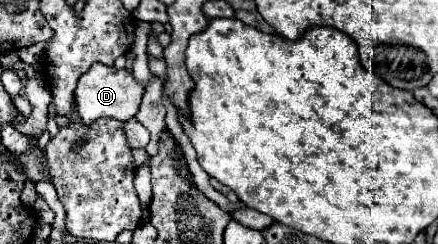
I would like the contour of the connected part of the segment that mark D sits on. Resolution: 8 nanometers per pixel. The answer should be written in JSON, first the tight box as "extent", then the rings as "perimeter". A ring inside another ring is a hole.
{"extent":[74,63,144,125],"perimeter":[[[94,63],[78,81],[78,87],[74,91],[74,113],[82,119],[84,125],[92,125],[100,117],[126,121],[138,113],[142,95],[144,87],[132,77],[132,73],[128,73],[126,69]]]}

